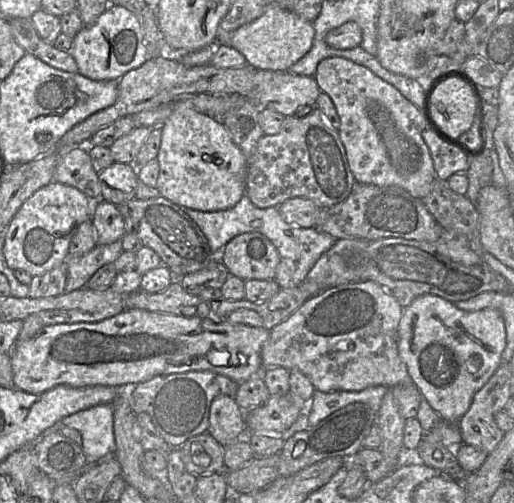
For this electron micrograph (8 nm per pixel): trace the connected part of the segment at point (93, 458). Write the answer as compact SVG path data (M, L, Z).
M101 404L66 416L47 429L42 435L59 431L67 426L76 429L82 436L82 450L86 464L95 464L101 459L114 454L114 416L112 404Z

